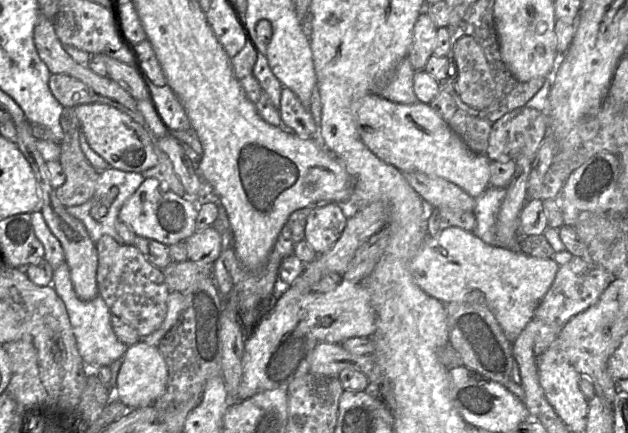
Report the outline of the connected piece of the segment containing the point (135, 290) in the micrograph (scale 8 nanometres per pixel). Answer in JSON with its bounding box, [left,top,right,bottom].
[96,236,171,337]

